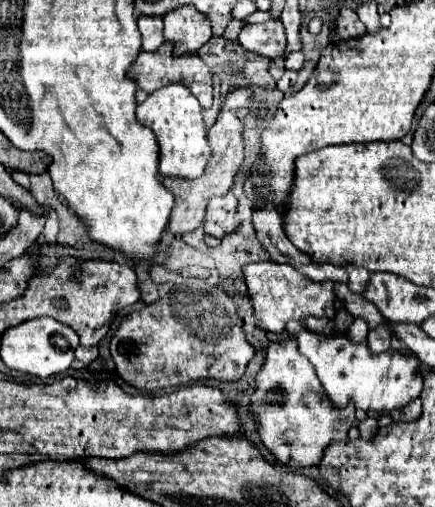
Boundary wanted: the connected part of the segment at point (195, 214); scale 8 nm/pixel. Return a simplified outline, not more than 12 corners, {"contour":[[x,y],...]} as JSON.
{"contour":[[250,87],[228,91],[208,131],[212,159],[198,179],[164,185],[176,203],[166,233],[194,231],[212,195],[226,195],[244,161]]}

